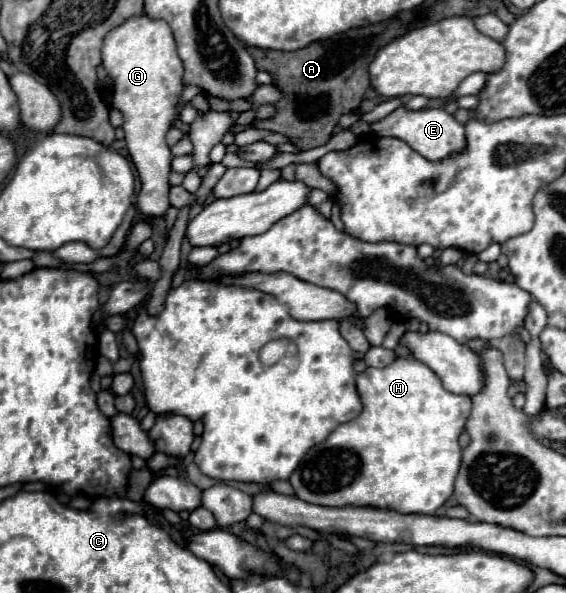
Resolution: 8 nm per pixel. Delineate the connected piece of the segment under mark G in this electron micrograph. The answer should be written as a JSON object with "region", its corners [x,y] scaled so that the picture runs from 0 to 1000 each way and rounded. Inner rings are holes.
{"region":[[[260,27],[221,34],[186,64],[182,111],[203,142],[200,182],[214,185],[221,199],[224,253],[249,300],[249,324],[239,347],[260,368],[284,368],[302,347],[299,293],[306,263],[292,243],[292,226],[302,202],[313,199],[313,169],[323,152],[323,108],[313,94],[302,47],[292,34],[263,34]]]}

